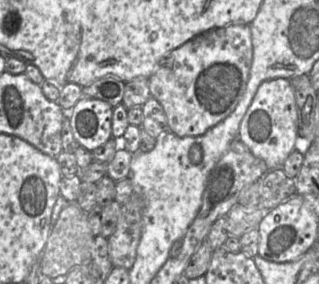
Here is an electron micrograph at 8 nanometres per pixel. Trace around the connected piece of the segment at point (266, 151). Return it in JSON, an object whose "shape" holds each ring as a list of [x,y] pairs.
{"shape":[[[275,78],[262,82],[241,121],[238,138],[273,170],[283,168],[284,161],[295,150],[297,136],[297,105],[290,80]]]}

